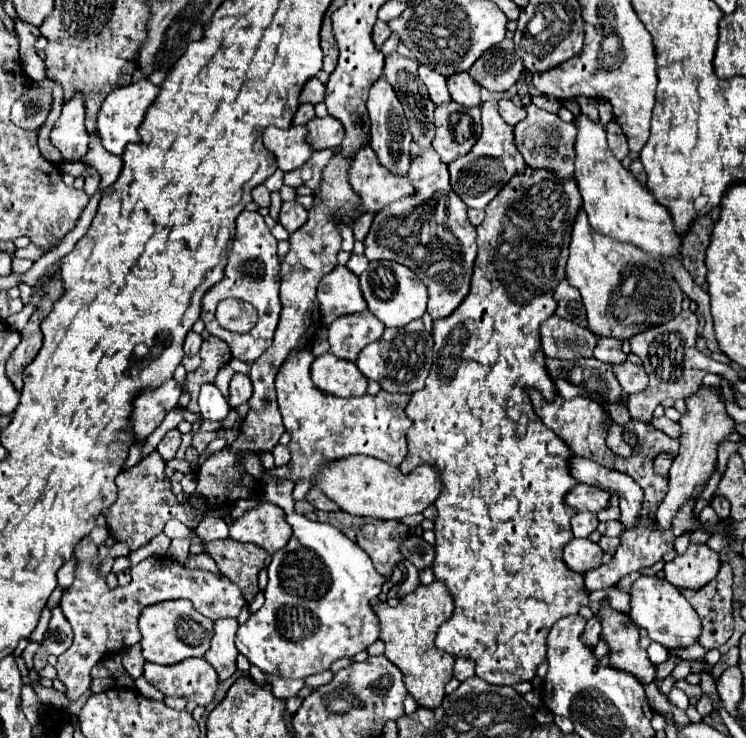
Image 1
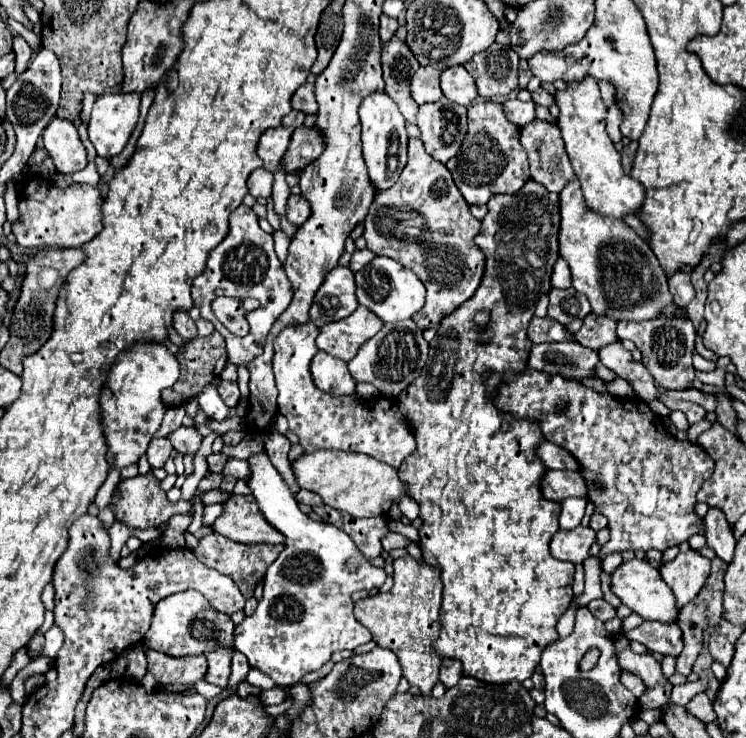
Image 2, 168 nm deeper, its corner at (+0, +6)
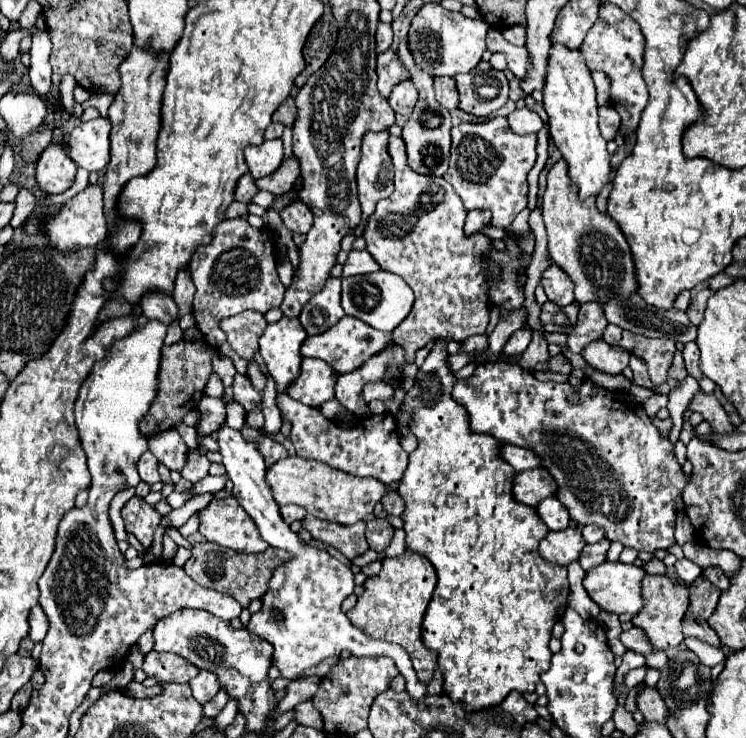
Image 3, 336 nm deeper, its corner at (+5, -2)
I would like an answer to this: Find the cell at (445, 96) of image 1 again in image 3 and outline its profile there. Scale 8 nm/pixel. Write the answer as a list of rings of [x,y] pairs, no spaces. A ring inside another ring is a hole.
[[[407,79],[407,81],[399,83],[399,85],[393,89],[393,93],[391,93],[391,97],[389,97],[389,103],[391,103],[391,107],[393,107],[395,113],[411,115],[417,99],[419,99],[417,87]]]

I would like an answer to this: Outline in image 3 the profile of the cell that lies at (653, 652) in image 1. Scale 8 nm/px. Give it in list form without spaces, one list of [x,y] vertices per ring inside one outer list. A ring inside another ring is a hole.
[[[647,666],[631,670],[625,675],[625,686],[629,691],[637,684],[642,683],[647,672]]]

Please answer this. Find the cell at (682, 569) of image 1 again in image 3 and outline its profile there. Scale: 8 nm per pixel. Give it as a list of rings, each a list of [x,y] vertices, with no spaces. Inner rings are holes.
[[[647,575],[643,579],[643,599],[645,599],[645,611],[633,617],[633,625],[641,627],[647,633],[651,645],[659,651],[677,647],[685,639],[681,631],[681,621],[689,607],[689,587],[671,581],[667,575]]]

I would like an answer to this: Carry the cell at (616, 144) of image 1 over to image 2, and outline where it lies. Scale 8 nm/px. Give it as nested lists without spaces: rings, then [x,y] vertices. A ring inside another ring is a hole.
[[[612,105],[608,107],[608,113],[606,113],[606,131],[610,135],[610,139],[616,143],[622,139],[622,133],[620,133],[620,121],[622,121],[622,111],[618,105]]]

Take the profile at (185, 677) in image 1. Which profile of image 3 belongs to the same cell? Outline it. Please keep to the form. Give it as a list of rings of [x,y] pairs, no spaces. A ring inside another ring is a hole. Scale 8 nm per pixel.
[[[159,651],[145,655],[143,671],[147,677],[155,677],[159,683],[189,683],[199,673],[199,669],[187,659]]]

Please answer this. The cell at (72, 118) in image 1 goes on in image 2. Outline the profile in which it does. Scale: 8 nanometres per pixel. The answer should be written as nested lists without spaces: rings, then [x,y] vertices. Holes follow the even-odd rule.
[[[54,117],[52,123],[44,129],[42,141],[58,173],[68,175],[86,167],[86,149],[78,137],[76,127],[70,121]]]

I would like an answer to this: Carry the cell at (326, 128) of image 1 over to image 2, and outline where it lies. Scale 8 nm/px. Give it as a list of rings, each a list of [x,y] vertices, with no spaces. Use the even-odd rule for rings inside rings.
[[[298,127],[294,129],[290,147],[282,159],[284,173],[302,171],[308,163],[312,163],[324,149],[322,137],[314,127]]]

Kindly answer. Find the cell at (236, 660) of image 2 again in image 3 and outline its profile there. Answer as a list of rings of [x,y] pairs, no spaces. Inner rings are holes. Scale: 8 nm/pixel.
[[[221,689],[209,703],[203,705],[203,713],[207,717],[217,717],[217,713],[225,707],[225,703],[229,701],[229,695],[227,695],[227,689]]]

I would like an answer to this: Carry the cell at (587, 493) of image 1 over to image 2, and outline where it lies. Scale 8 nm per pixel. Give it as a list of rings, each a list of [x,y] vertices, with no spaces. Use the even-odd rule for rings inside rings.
[[[548,469],[542,477],[542,495],[558,503],[568,497],[586,497],[586,481],[576,471]]]

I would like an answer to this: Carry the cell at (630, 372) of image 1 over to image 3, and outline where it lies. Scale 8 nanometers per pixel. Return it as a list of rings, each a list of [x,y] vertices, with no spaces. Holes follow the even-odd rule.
[[[597,341],[597,343],[591,343],[589,347],[585,347],[585,351],[581,355],[585,357],[585,361],[591,367],[595,367],[603,373],[609,373],[609,375],[619,375],[629,365],[631,353],[627,353],[621,347],[607,345],[605,341]]]

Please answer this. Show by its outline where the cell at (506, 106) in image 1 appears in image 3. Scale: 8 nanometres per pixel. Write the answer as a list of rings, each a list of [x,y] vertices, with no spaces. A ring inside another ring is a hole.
[[[523,107],[523,109],[515,109],[513,113],[509,113],[507,119],[509,119],[511,129],[513,129],[517,135],[537,133],[537,131],[541,129],[541,125],[543,125],[541,117],[539,117],[535,111],[527,109],[527,107]]]

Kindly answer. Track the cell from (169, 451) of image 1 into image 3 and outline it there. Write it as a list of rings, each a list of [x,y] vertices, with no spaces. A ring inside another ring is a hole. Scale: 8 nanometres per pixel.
[[[145,451],[143,455],[141,455],[141,459],[139,459],[139,463],[137,463],[137,471],[139,471],[139,475],[141,475],[141,479],[145,481],[145,483],[157,483],[159,481],[159,471],[157,471],[157,465],[159,465],[159,461],[155,459],[155,455],[151,453],[151,451]]]

